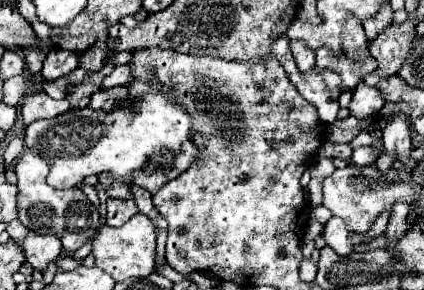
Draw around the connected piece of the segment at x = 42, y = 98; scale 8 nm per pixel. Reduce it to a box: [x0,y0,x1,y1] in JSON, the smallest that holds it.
[21,91,69,126]

